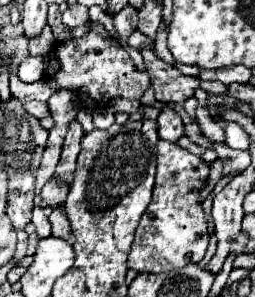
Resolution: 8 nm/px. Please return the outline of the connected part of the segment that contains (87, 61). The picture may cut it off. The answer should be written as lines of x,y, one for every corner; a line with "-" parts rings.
90,30
82,38
74,38
68,42
56,44
54,56
60,60
60,70
52,76
62,88
78,90
92,100
96,100
100,106
108,104
112,98
124,96
126,100
140,100
144,90
150,86
150,78
146,72
138,72
134,68
134,62
130,60
128,52
118,44
104,40
98,32

